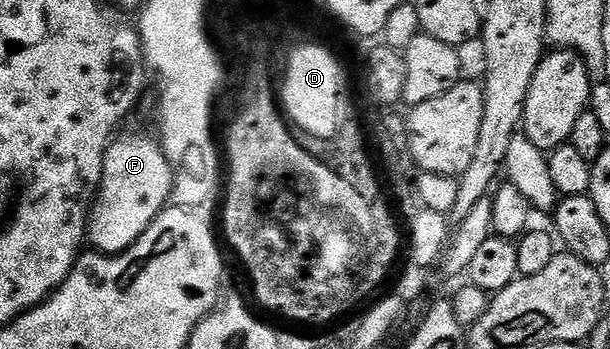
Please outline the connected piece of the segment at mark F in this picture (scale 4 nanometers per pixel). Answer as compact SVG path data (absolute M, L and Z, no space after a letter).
M121 136L111 139L110 146L106 149L102 183L98 186L98 194L90 209L88 221L89 247L107 256L117 256L135 244L140 234L144 234L144 230L148 230L150 223L162 213L163 208L167 207L169 200L166 199L174 188L175 169L155 137L153 140L150 136Z

